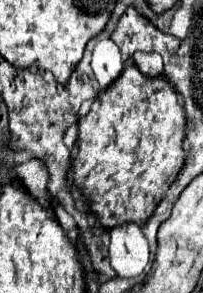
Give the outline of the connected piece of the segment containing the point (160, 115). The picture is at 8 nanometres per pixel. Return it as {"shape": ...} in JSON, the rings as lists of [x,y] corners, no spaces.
{"shape":[[[126,65],[118,81],[114,81],[110,89],[98,93],[96,101],[100,107],[94,107],[92,101],[90,111],[78,121],[80,151],[72,163],[74,187],[80,187],[92,201],[92,213],[106,229],[124,223],[144,225],[152,217],[156,205],[164,197],[164,191],[170,187],[176,173],[184,165],[186,155],[182,141],[186,135],[186,111],[182,109],[182,105],[178,105],[178,93],[164,75],[148,77],[140,73],[136,65]]]}

